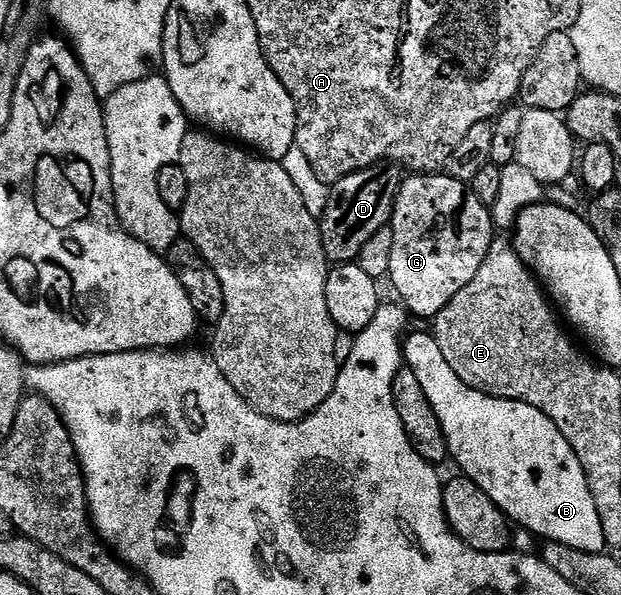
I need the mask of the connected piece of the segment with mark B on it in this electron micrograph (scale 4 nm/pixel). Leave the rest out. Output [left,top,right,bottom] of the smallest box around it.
[402,332,605,551]

